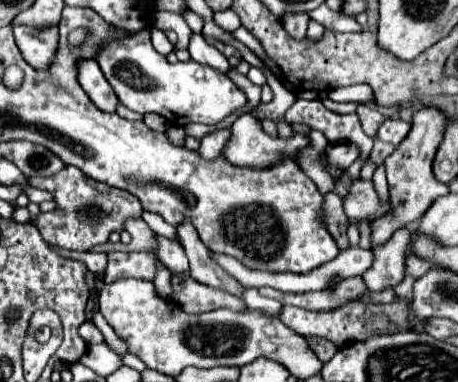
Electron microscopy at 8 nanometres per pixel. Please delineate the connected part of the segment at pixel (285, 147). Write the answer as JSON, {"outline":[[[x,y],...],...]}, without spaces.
{"outline":[[[242,114],[232,124],[232,136],[224,146],[224,156],[236,166],[268,168],[280,158],[294,158],[306,144],[306,136],[292,136],[290,140],[270,138],[262,132],[258,118]]]}

